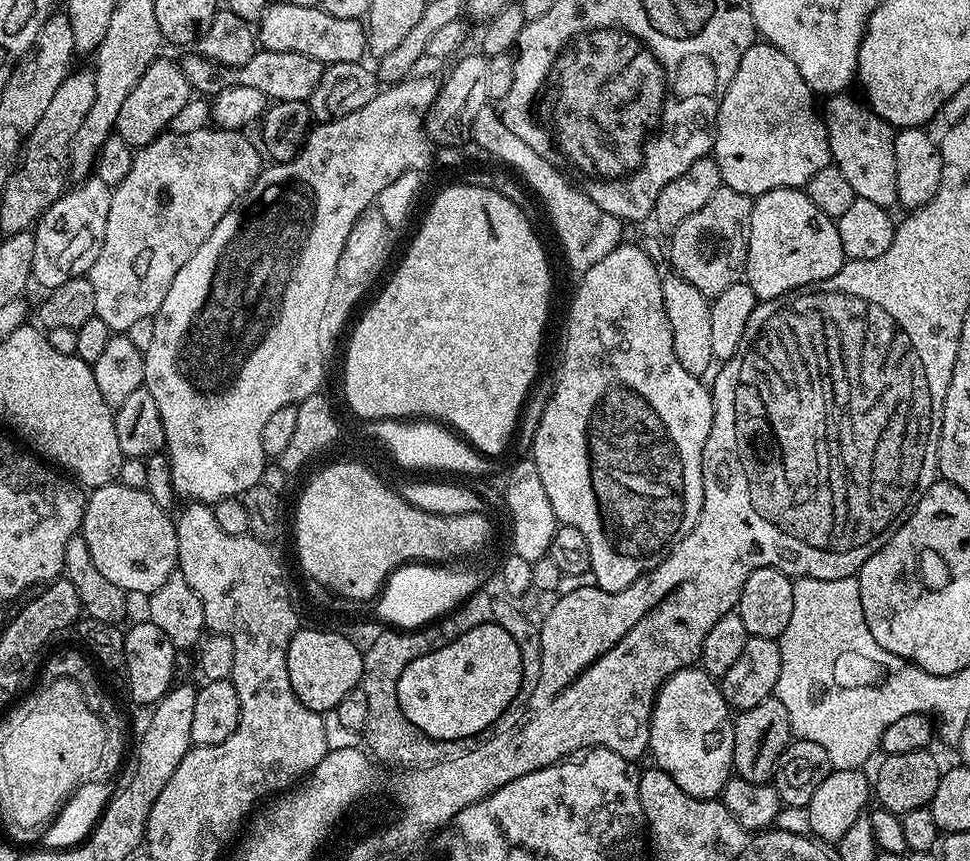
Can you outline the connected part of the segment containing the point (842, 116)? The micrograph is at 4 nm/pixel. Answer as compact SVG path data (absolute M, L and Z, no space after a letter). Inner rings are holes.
M852 94L827 97L825 104L828 105L825 108L823 105L822 108L832 151L831 163L842 170L842 175L850 181L850 187L859 199L891 209L897 203L894 129L875 110L868 107L863 99L855 100L848 95Z

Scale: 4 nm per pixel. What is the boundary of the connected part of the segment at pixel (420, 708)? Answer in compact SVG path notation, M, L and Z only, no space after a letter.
M491 622L466 631L440 650L410 662L398 678L398 702L406 718L439 742L480 736L520 695L522 659L514 638Z

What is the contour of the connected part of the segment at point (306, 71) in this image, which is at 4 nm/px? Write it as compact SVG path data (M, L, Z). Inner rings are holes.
M257 50L254 58L241 68L224 68L204 56L193 54L179 61L180 68L191 82L193 89L200 94L215 94L230 86L254 86L254 90L262 90L269 101L298 102L307 101L314 94L314 86L318 86L318 78L322 78L326 65L297 52L265 52Z

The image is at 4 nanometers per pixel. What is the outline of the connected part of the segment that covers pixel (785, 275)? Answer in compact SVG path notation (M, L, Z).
M779 188L755 197L752 202L752 213L748 223L748 266L746 282L754 290L757 301L773 300L793 292L796 288L807 288L819 280L838 274L846 262L842 250L842 238L838 238L836 220L822 214L814 202L810 202L807 191L798 188Z

